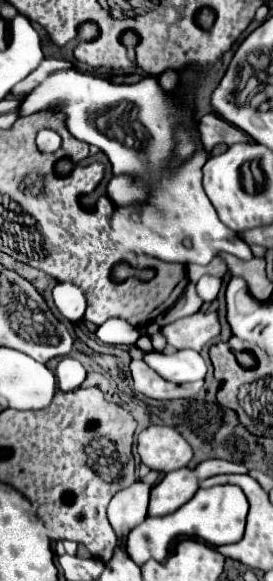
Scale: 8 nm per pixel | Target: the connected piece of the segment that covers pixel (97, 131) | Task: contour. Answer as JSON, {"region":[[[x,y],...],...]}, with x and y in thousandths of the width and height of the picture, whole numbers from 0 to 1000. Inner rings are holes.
{"region":[[[231,120],[165,134],[106,165],[92,165],[70,200],[150,189],[216,189],[245,196],[253,227],[319,248],[363,251],[363,258],[399,269],[421,299],[538,313],[546,344],[531,344],[531,351],[495,348],[421,358],[407,372],[407,413],[421,420],[597,451],[729,458],[758,458],[802,434],[839,434],[875,448],[919,444],[912,423],[795,375],[780,351],[744,330],[736,293],[758,279],[758,262],[729,238],[714,238],[722,258],[692,272],[641,279],[648,220],[670,217],[714,224],[714,158],[700,148],[634,165],[612,162],[560,131],[538,131],[502,145],[407,145],[341,134],[333,127]],[[678,410],[700,413],[692,434],[670,423]]]}

